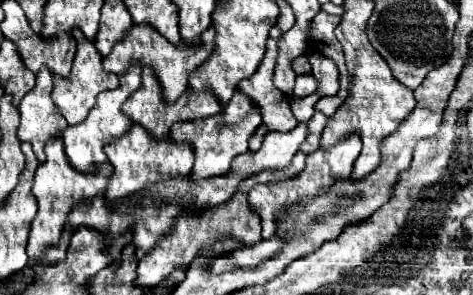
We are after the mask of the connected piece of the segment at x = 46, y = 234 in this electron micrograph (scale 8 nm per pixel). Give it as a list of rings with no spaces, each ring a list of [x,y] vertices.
[[[52,137],[52,141],[48,141],[48,149],[46,149],[48,159],[44,163],[40,163],[40,167],[36,169],[36,177],[34,177],[34,187],[32,193],[38,199],[38,215],[32,221],[32,231],[30,231],[30,241],[28,241],[28,257],[38,257],[42,255],[48,247],[56,245],[64,225],[66,225],[66,217],[72,211],[72,207],[80,201],[84,201],[86,197],[94,197],[96,193],[106,191],[108,185],[108,177],[112,175],[112,165],[108,165],[108,161],[104,165],[100,165],[100,169],[96,169],[96,173],[80,173],[78,169],[72,169],[66,153],[64,153],[64,143],[62,137]]]

